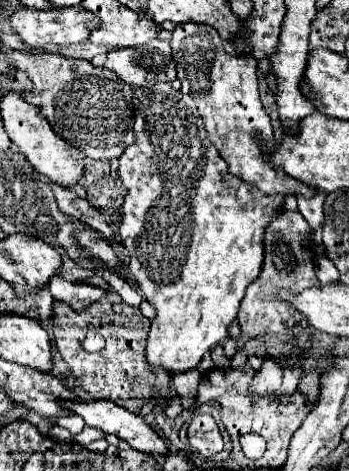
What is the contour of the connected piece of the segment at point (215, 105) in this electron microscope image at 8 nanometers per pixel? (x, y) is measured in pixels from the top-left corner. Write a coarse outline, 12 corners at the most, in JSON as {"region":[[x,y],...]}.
{"region":[[204,24],[172,56],[230,172],[262,194],[314,196],[264,160],[274,132],[256,60]]}

